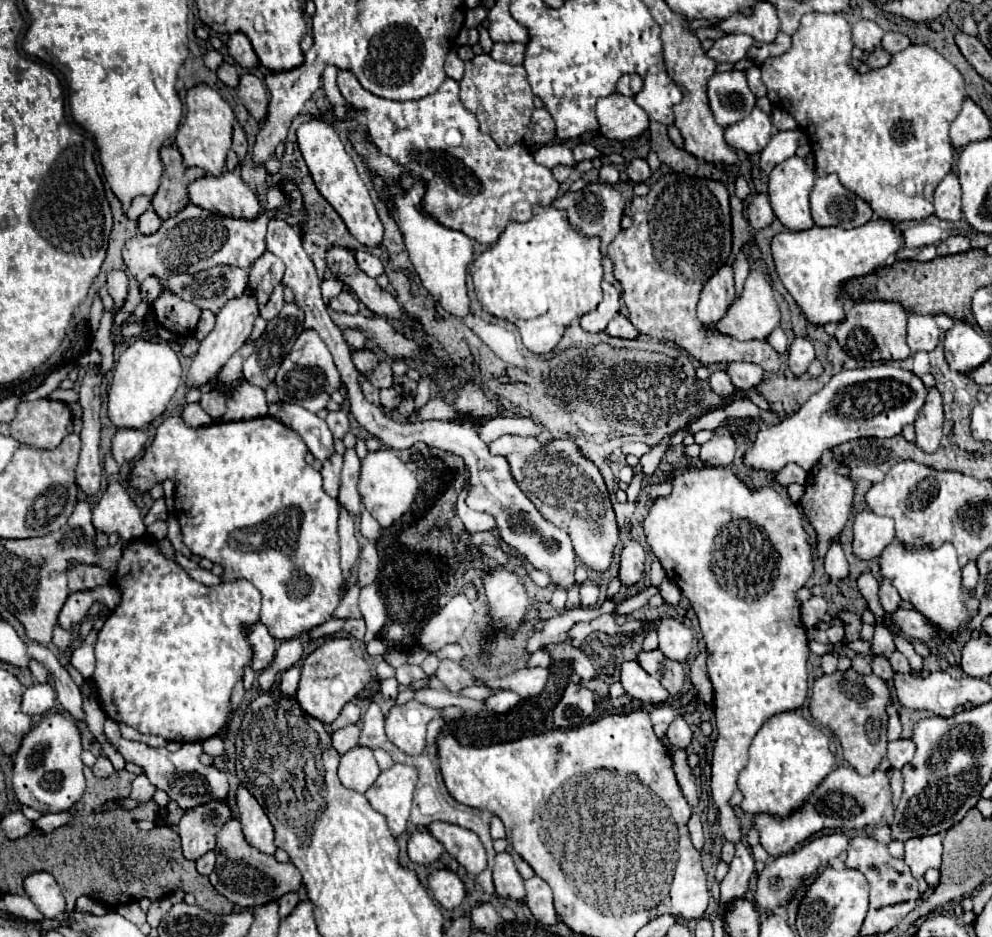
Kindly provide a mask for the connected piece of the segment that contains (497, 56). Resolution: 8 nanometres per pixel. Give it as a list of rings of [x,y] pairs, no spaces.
[[[493,43],[491,57],[495,61],[503,61],[509,65],[521,65],[525,59],[525,45],[523,43]]]

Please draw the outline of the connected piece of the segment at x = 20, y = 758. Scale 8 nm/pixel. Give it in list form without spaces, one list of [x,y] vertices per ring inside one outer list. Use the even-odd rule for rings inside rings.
[[[49,713],[45,715],[23,739],[19,749],[13,755],[13,791],[21,805],[29,805],[41,813],[61,813],[67,811],[73,803],[77,803],[85,791],[85,777],[83,777],[83,761],[81,761],[83,745],[81,733],[71,719],[63,713]]]

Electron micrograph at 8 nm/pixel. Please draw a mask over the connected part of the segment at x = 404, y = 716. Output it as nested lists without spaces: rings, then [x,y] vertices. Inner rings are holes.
[[[417,699],[405,705],[393,705],[385,717],[385,733],[389,741],[407,755],[421,755],[425,751],[425,729],[435,717],[459,719],[466,712],[458,706],[433,709]]]

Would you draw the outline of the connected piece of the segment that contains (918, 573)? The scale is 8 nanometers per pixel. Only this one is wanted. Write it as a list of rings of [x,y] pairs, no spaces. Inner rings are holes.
[[[895,539],[883,549],[879,565],[883,577],[893,583],[901,599],[909,601],[913,609],[919,611],[937,629],[935,641],[939,645],[945,641],[957,641],[961,637],[971,619],[967,603],[971,597],[975,597],[975,591],[963,587],[961,565],[951,543],[943,543],[941,547],[931,549],[927,545],[907,547],[899,539]]]

